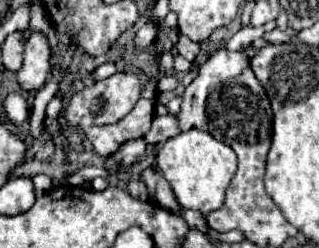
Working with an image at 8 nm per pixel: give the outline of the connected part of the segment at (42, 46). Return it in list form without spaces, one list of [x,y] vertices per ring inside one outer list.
[[[32,32],[26,40],[26,52],[22,68],[18,70],[18,82],[26,92],[36,92],[46,84],[50,74],[50,44],[40,32]]]

